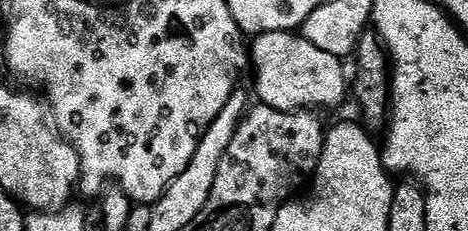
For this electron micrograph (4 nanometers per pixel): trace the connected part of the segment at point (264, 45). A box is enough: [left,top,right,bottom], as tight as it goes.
[251,31,347,111]

